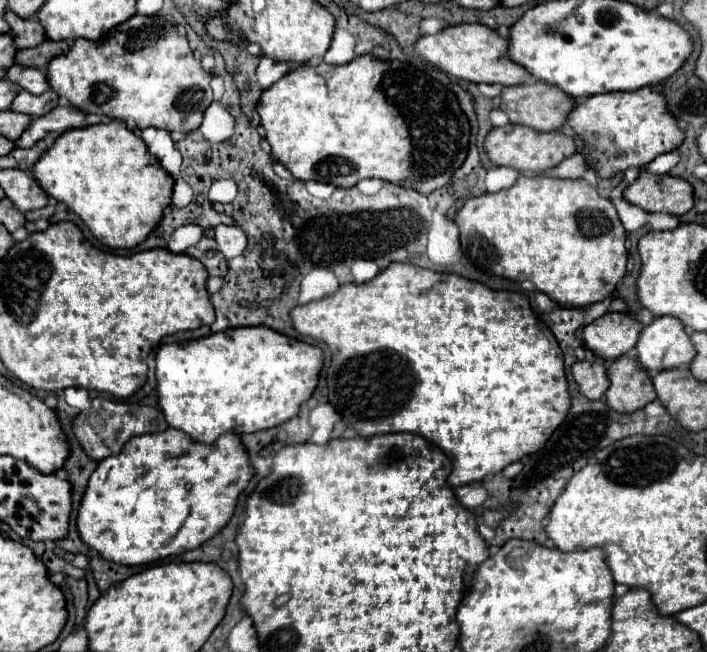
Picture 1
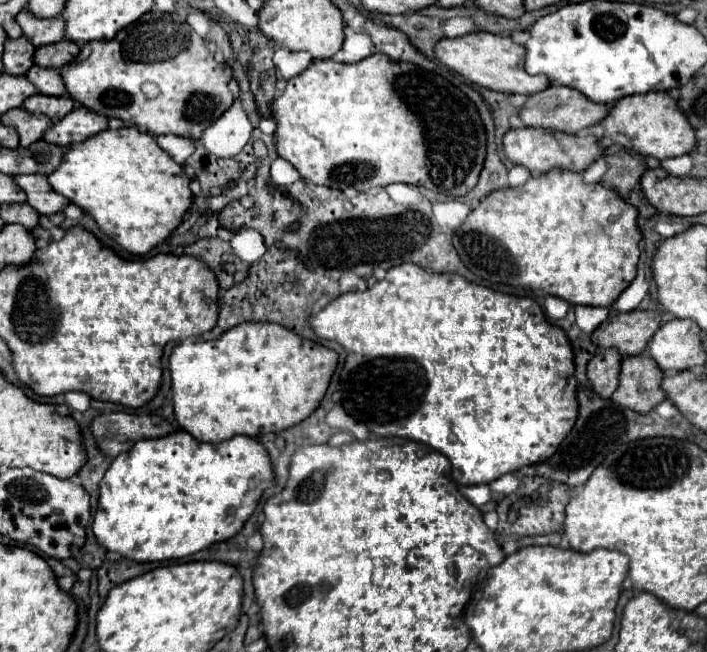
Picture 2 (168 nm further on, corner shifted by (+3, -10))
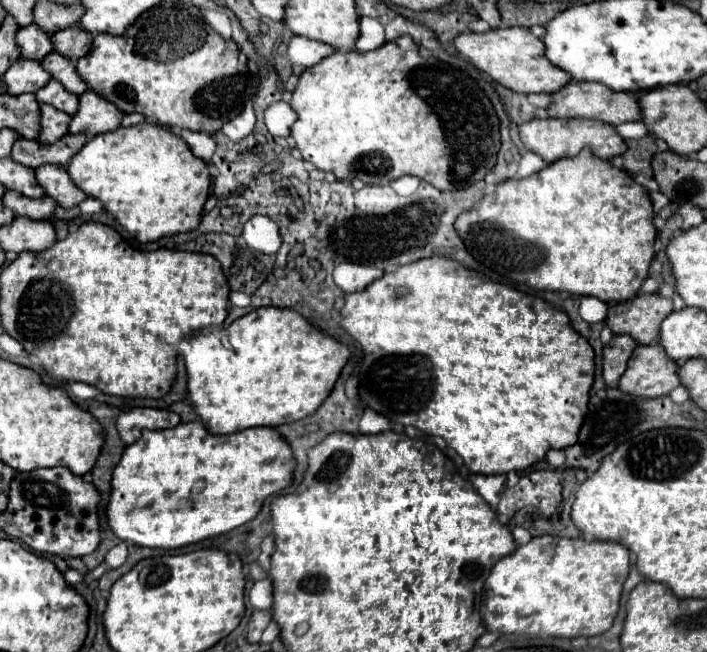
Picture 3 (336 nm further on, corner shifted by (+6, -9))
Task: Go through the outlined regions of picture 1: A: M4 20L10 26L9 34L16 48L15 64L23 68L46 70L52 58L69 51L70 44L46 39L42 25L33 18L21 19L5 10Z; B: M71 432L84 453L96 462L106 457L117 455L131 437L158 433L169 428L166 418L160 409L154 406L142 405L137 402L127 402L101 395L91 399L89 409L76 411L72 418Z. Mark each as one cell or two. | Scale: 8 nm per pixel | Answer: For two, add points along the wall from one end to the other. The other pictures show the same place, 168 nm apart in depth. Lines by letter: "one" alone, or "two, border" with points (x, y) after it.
A: two, border (46, 40), (36, 46), (17, 50)
B: one

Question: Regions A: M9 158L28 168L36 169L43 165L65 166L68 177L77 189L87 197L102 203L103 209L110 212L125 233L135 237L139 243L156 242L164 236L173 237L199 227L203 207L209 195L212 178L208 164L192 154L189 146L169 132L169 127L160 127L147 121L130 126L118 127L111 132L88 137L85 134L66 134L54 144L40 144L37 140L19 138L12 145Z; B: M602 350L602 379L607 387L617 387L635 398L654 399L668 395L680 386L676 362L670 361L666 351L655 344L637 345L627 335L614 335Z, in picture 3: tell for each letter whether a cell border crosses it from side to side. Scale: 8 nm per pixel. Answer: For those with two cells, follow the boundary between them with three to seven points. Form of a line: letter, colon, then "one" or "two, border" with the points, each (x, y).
A: two, border (89, 139), (71, 157), (65, 167)
B: two, border (636, 344), (626, 362), (625, 370), (617, 381), (617, 386)

